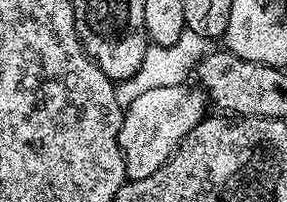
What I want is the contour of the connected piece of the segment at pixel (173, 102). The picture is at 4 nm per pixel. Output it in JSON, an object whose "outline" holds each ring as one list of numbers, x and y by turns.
{"outline":[[188,85,164,86,151,94,135,96,121,115,117,143,125,161,125,177,143,180,151,176,177,150,177,146,206,117,207,98,200,89,188,90]]}

